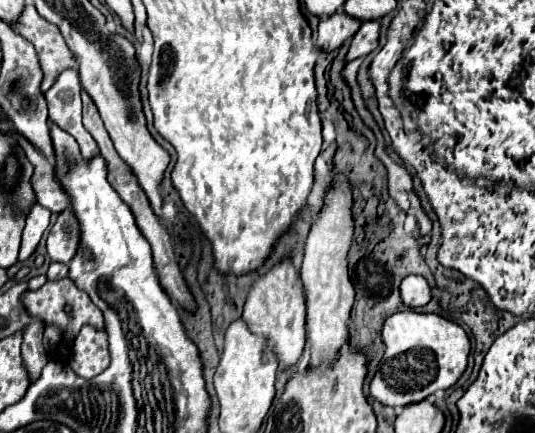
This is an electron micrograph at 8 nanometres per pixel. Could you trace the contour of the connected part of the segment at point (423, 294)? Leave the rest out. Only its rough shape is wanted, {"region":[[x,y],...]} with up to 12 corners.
{"region":[[406,276],[400,292],[410,308],[426,306],[432,298],[422,276]]}

